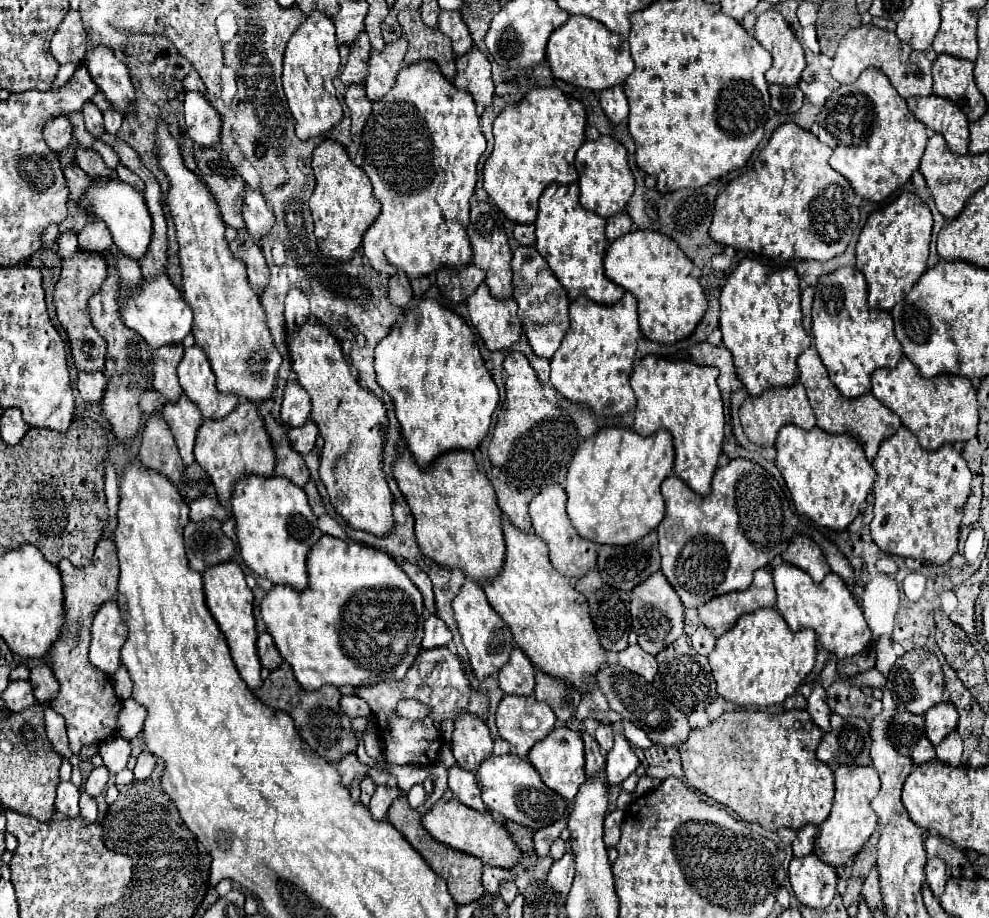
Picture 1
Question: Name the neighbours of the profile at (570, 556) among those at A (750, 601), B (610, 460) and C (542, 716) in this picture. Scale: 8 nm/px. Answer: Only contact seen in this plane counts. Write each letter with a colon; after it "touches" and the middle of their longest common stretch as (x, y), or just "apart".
A: apart
B: touches (573, 525)
C: apart

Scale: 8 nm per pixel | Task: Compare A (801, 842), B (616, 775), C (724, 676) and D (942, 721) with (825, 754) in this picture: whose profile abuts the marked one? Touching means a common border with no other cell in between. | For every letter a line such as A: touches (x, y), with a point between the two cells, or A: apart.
A: apart
B: apart
C: apart
D: apart

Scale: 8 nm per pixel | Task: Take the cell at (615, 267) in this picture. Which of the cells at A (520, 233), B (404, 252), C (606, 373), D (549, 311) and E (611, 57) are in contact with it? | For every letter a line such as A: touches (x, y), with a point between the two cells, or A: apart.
A: apart
B: apart
C: touches (636, 309)
D: apart
E: apart

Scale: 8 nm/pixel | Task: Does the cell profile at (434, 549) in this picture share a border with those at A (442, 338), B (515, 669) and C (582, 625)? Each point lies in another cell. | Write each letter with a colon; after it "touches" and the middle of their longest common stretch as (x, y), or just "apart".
A: touches (435, 457)
B: apart
C: touches (504, 552)

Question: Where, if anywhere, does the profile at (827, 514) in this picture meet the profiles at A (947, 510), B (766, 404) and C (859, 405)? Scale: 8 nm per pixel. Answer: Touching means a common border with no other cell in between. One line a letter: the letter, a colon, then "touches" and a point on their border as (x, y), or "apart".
A: touches (875, 477)
B: touches (793, 424)
C: touches (848, 435)

